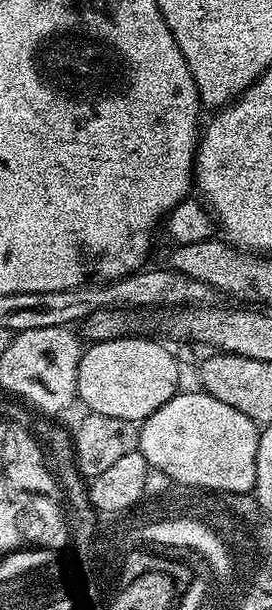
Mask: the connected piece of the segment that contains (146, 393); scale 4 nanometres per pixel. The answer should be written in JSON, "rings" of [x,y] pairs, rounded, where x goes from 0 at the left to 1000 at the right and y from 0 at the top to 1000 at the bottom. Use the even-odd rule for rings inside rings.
{"rings":[[[522,551],[349,559],[305,570],[283,656],[305,657],[327,675],[518,693],[658,643],[651,589],[588,561]]]}

